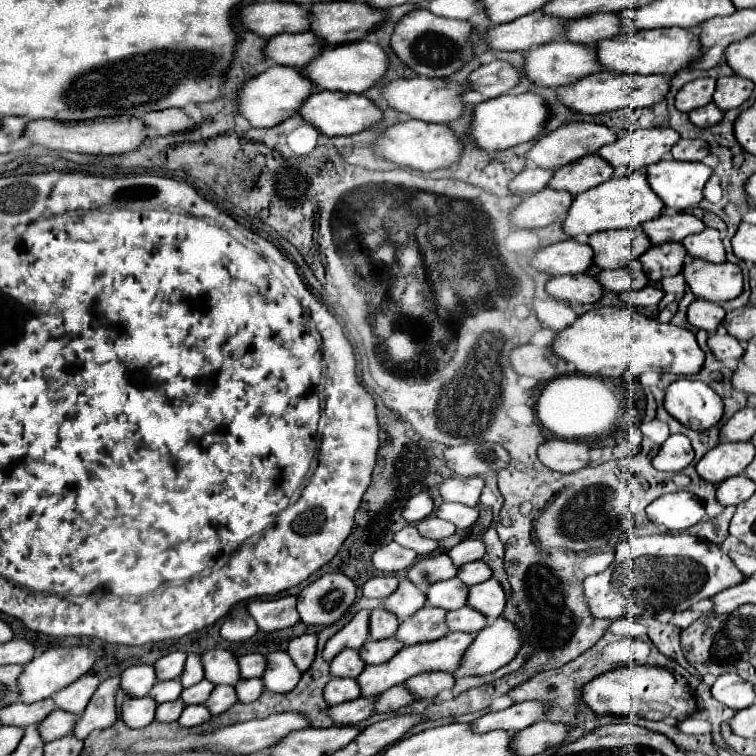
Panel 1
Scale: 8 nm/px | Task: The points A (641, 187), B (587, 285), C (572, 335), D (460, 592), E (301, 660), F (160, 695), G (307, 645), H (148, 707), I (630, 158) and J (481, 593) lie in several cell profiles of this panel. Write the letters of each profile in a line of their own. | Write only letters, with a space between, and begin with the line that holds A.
A
B
C
D
E G
F
H
I
J

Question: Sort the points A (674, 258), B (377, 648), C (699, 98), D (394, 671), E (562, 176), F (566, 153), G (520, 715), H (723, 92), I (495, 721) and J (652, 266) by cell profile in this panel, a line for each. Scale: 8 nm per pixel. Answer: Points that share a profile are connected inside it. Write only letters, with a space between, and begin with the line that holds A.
A J
B
C
D
E
F
G I
H

